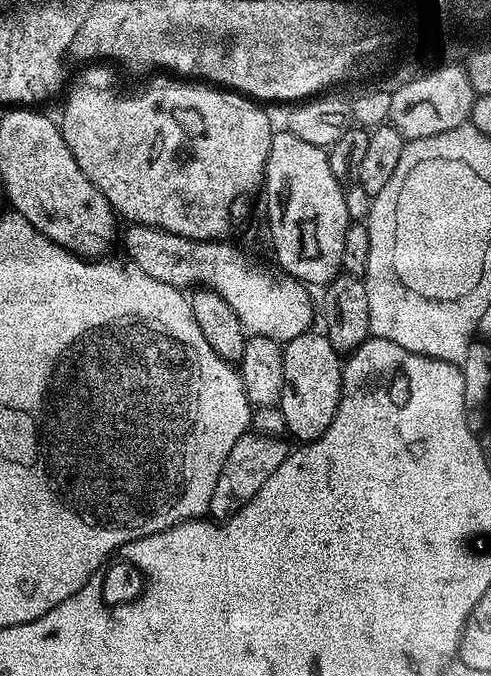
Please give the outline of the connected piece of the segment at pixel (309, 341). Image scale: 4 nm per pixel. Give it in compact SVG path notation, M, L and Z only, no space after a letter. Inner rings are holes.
M309 330L298 334L298 338L287 341L283 345L284 361L282 370L284 371L284 385L280 395L279 409L282 418L286 418L286 426L291 435L297 436L297 441L307 442L317 440L322 433L334 422L334 414L338 410L340 401L340 391L342 390L342 356L330 346L327 336L320 330Z

